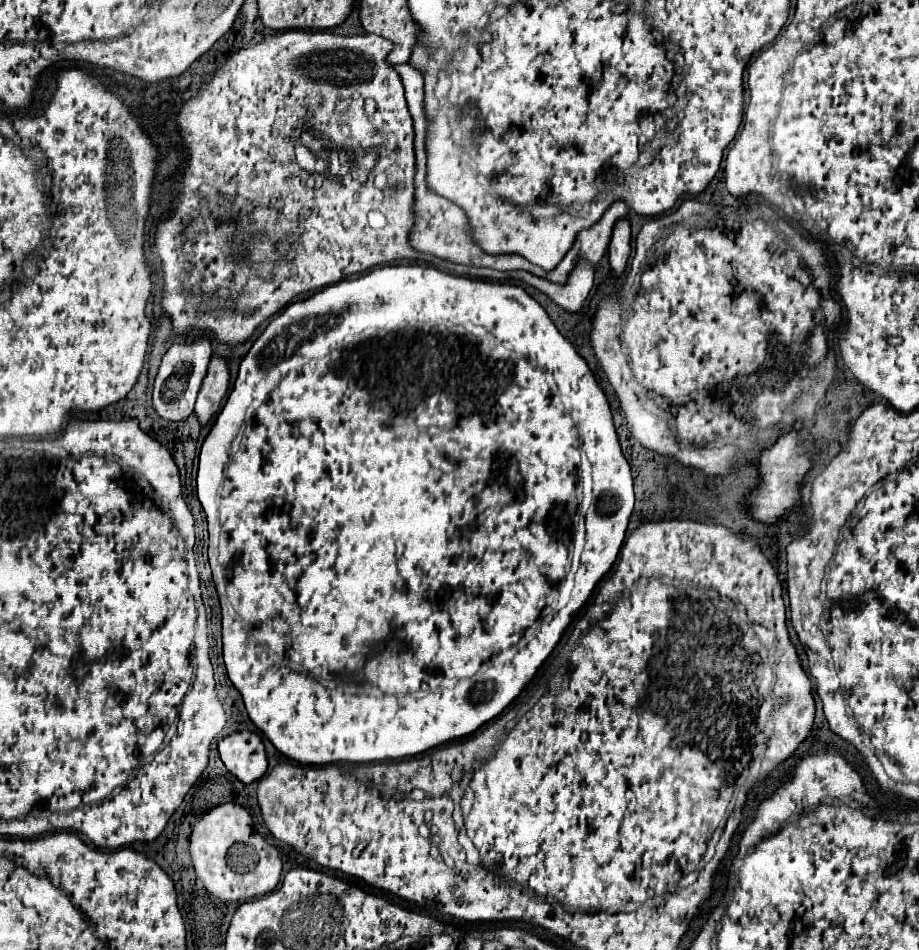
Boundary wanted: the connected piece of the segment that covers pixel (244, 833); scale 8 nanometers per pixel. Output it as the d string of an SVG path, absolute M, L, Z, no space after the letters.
M225 802L205 812L193 826L189 854L205 890L223 902L247 900L269 894L281 878L277 850L253 830L253 818L241 804Z

